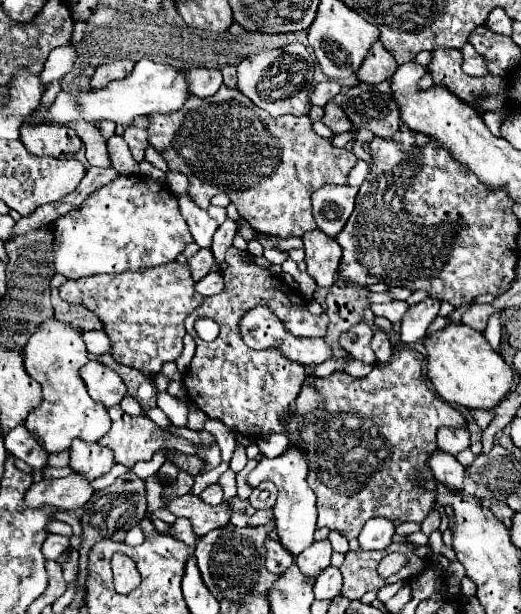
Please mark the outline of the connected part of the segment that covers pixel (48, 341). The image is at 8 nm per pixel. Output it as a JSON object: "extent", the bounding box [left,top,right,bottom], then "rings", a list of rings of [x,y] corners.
{"extent":[25,316,111,452],"rings":[[[55,316],[51,320],[45,320],[45,324],[41,324],[41,328],[37,328],[37,332],[29,338],[27,346],[25,346],[25,370],[41,384],[43,388],[43,400],[41,404],[27,416],[27,428],[29,432],[37,438],[39,444],[43,444],[43,448],[47,452],[61,452],[67,450],[73,442],[73,438],[83,438],[85,442],[97,442],[103,434],[109,432],[111,428],[111,420],[107,414],[107,408],[103,404],[97,404],[85,388],[85,382],[79,376],[79,370],[89,362],[89,352],[85,348],[83,342],[83,330],[71,322],[63,322],[57,320]]]}

